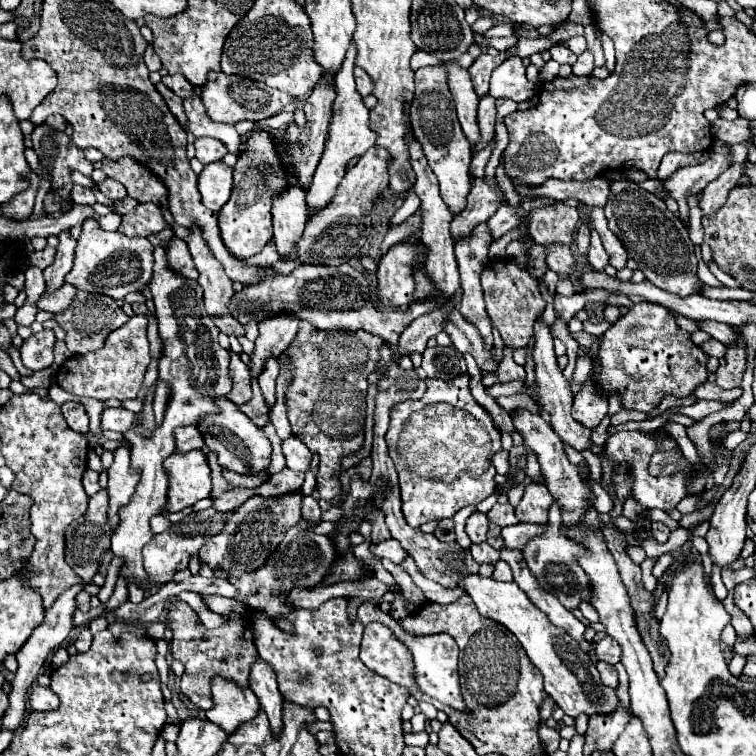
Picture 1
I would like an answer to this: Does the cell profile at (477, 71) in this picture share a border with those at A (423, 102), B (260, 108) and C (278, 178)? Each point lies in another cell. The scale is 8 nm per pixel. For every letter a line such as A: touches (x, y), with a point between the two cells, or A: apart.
A: apart
B: apart
C: apart

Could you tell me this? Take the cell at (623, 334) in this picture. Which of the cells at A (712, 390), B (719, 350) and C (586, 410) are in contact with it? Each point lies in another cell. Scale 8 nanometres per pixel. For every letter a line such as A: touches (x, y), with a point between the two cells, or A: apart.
A: touches (698, 385)
B: touches (705, 350)
C: touches (594, 382)

